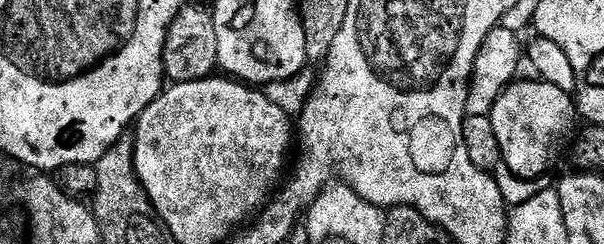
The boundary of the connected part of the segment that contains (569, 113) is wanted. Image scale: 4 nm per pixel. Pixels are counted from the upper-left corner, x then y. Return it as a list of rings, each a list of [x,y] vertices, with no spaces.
[[[514,80],[510,83],[495,100],[491,117],[504,169],[509,169],[517,178],[543,177],[560,160],[561,153],[564,150],[566,153],[569,133],[579,122],[574,95],[540,80]]]

